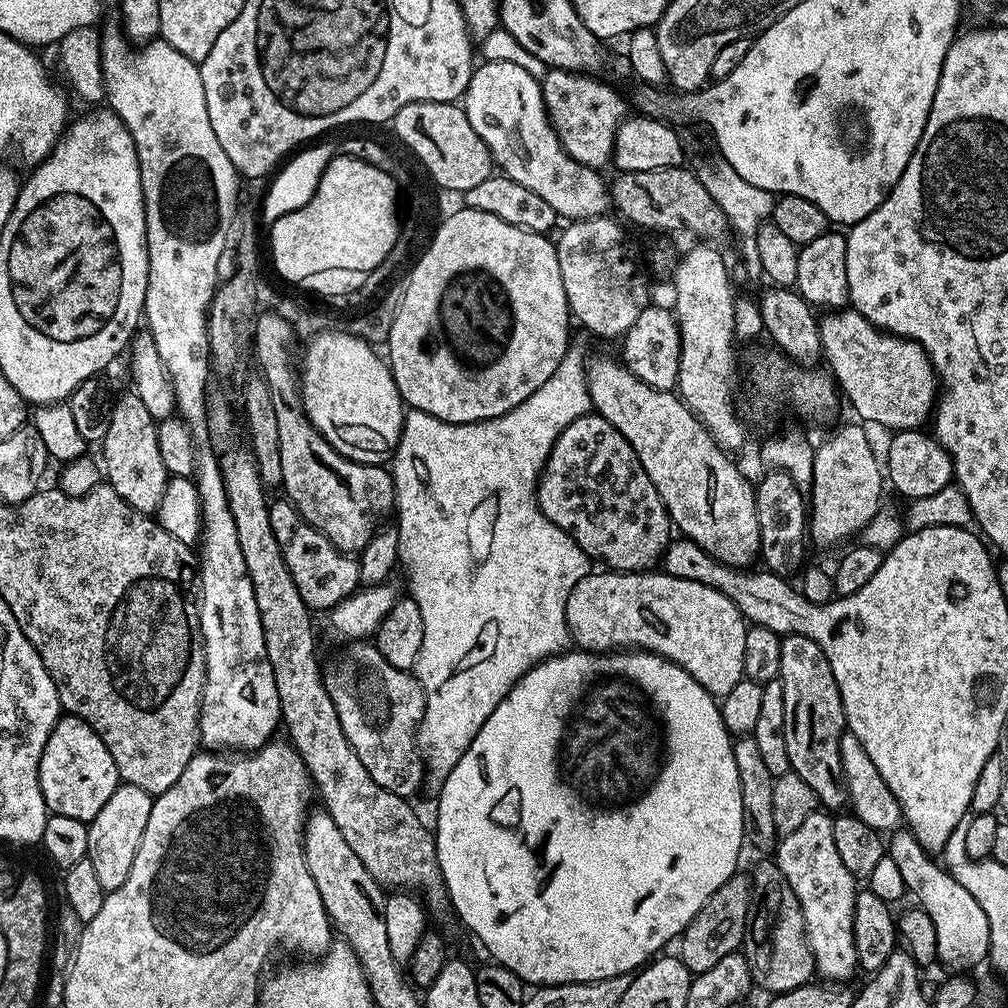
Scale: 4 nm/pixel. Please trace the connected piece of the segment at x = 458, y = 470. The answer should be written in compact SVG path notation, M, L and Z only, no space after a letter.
M569 350L562 358L558 370L554 370L554 374L550 374L550 378L546 378L546 382L542 382L542 386L538 386L538 390L534 390L534 394L530 394L526 402L514 406L514 410L493 420L479 420L473 424L451 424L417 408L404 413L400 440L390 460L392 485L396 491L394 527L398 532L399 567L402 572L404 568L405 574L408 575L411 599L416 600L418 610L422 610L422 650L418 650L414 675L424 691L424 716L420 720L420 727L416 729L416 747L420 749L424 762L427 787L432 787L432 790L439 790L444 785L450 770L458 766L458 758L466 754L470 742L474 742L478 730L482 730L482 722L486 722L486 718L494 714L498 702L502 702L502 698L510 694L512 687L535 664L558 656L569 647L566 598L576 581L589 575L590 557L581 550L578 542L574 542L574 538L570 538L570 534L566 534L566 530L562 530L554 522L550 522L546 514L542 514L542 510L536 505L536 485L540 483L540 473L543 472L550 450L562 430L566 430L566 426L570 426L570 422L574 422L579 416L589 415L593 411L588 383L584 377L585 367L585 357L580 357L576 350Z

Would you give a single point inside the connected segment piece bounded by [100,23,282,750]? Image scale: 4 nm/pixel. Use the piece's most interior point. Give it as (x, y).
(191, 190)

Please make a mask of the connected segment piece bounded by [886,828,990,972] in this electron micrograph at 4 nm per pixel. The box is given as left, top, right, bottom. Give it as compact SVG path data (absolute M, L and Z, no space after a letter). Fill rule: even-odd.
M906 828L895 831L886 842L886 854L893 858L897 863L897 869L901 872L901 877L905 889L918 898L917 903L930 914L931 921L934 924L935 934L937 935L938 954L937 961L942 965L949 966L948 970L952 972L968 972L972 967L978 965L983 959L989 957L990 944L990 926L986 918L986 912L982 906L971 897L970 892L952 875L949 874L943 865L940 865L923 846L916 840L916 836Z

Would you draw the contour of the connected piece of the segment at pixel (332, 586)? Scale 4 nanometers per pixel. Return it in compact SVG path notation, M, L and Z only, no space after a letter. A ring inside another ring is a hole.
M286 498L279 499L269 503L268 513L274 538L278 540L278 550L282 550L282 558L286 562L286 570L290 572L290 578L294 580L294 586L298 588L298 594L302 594L302 602L306 602L309 610L331 610L361 587L360 561L355 555L339 552L330 538L304 521L294 505Z

